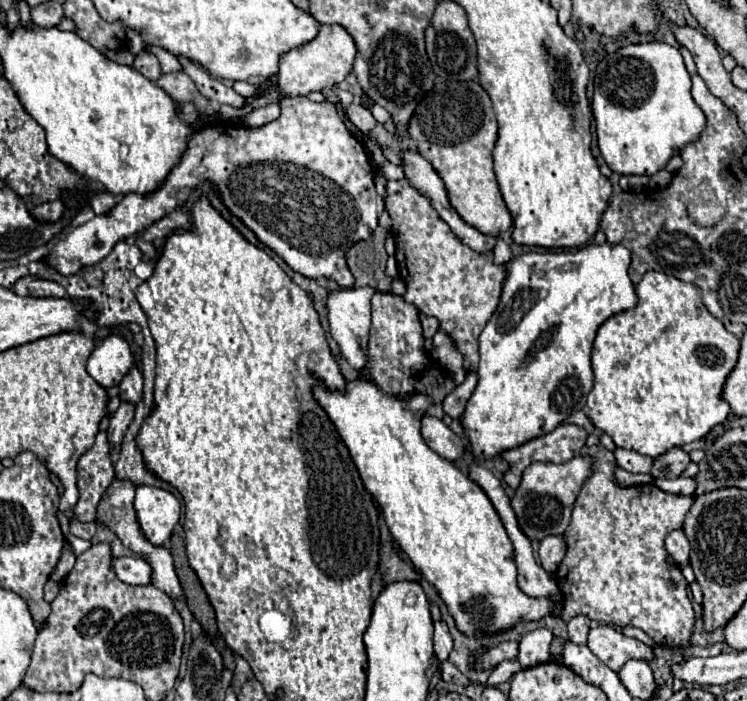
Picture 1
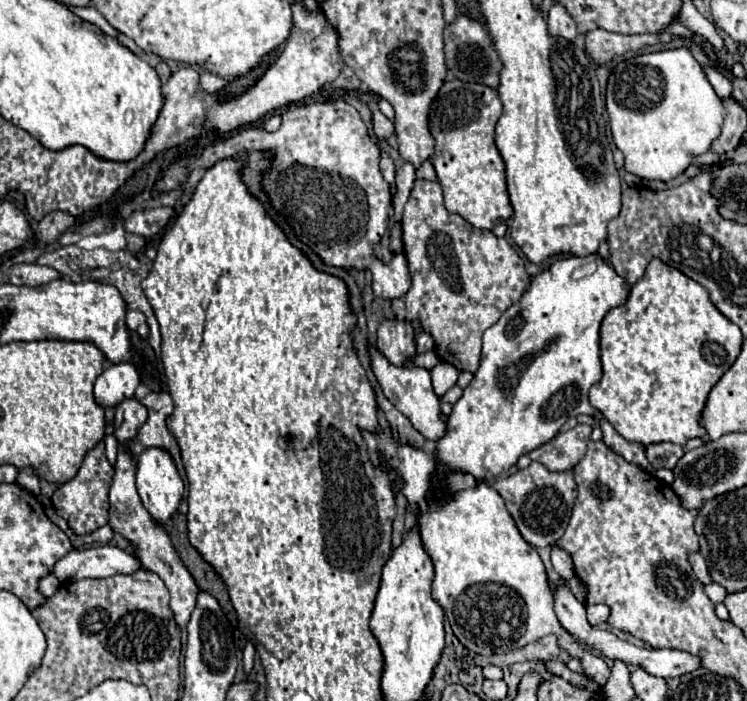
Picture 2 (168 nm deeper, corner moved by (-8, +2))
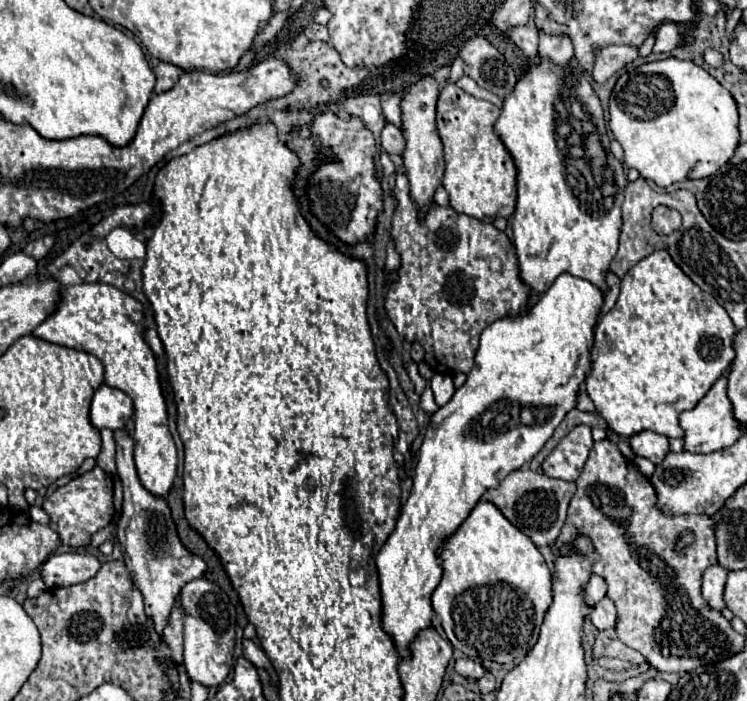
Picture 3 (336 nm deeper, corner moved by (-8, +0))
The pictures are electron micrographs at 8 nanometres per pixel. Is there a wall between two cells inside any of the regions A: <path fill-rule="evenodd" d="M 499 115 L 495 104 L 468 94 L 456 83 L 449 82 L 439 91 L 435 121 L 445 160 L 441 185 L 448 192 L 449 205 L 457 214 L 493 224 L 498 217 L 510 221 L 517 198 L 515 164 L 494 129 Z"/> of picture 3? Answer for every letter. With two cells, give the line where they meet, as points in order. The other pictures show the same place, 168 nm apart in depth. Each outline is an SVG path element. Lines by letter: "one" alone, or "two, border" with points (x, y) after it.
A: one

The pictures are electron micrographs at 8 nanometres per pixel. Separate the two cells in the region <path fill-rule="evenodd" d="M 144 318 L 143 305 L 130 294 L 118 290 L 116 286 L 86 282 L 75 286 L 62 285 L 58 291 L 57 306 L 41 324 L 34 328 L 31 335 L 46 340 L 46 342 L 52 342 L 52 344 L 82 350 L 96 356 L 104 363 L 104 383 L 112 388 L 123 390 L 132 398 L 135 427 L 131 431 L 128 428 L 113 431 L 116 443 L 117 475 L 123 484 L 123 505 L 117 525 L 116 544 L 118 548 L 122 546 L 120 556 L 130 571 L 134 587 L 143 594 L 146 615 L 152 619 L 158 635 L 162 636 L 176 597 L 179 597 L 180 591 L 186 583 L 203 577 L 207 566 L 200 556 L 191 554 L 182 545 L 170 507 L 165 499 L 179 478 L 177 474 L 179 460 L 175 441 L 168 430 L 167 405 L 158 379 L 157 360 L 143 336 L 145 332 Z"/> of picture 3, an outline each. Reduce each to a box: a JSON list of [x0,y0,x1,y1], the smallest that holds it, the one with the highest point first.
[[31,282,179,498],[113,428,207,636]]

